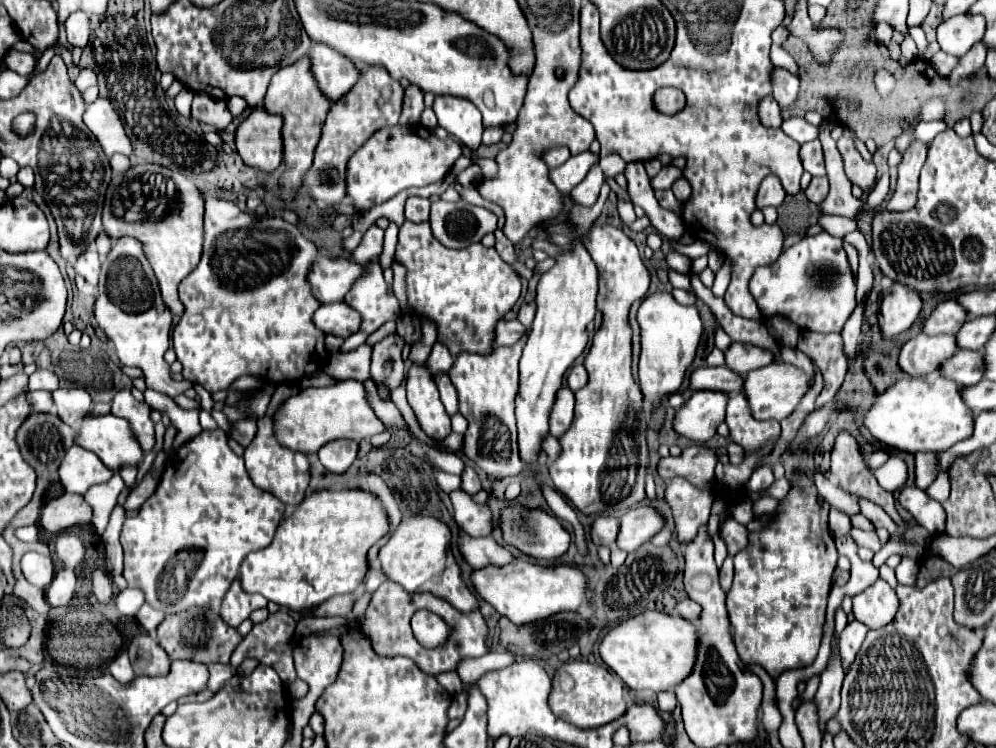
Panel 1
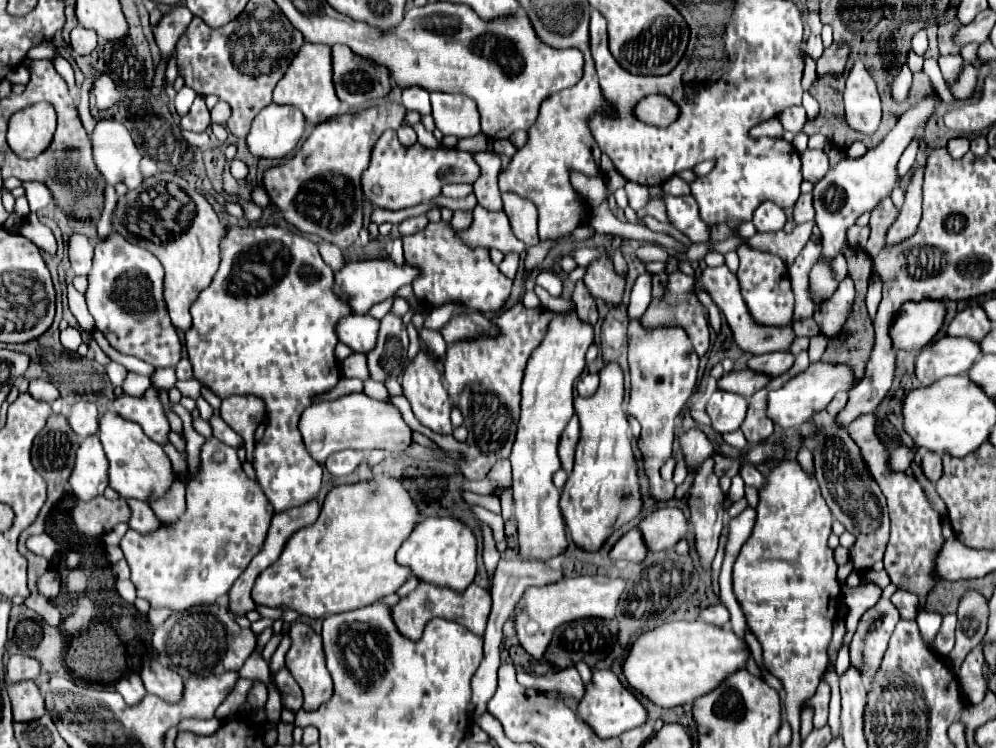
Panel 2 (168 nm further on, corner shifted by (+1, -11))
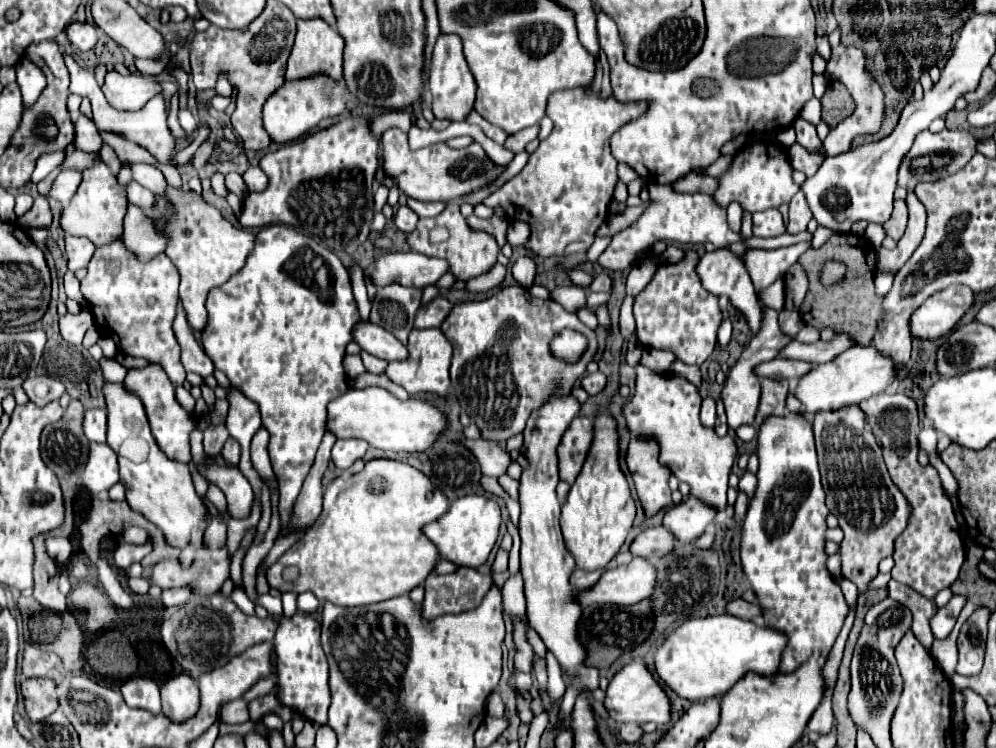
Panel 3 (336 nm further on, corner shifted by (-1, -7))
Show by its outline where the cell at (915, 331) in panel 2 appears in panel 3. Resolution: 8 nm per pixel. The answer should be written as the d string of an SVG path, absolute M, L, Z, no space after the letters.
M948 286L932 294L910 320L912 336L936 340L948 334L958 320L972 308L974 294L968 286Z

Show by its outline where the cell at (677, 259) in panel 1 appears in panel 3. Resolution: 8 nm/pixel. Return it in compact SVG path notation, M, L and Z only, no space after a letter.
M684 250L684 258L676 264L662 264L648 286L634 300L636 338L646 348L670 350L684 364L700 366L716 346L716 334L722 324L718 298L704 290L696 274L696 250Z

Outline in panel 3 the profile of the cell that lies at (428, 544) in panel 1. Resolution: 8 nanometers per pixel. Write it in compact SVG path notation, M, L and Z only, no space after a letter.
M470 494L452 502L450 510L442 518L424 526L424 534L436 544L442 558L448 558L460 566L478 568L480 564L486 562L488 554L492 552L498 540L500 522L502 522L502 508L498 502L488 500L486 496L480 494Z

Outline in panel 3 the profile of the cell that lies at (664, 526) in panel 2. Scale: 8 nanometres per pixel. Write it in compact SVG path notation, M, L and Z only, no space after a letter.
M688 498L686 502L674 506L664 516L664 526L670 528L680 542L692 542L704 534L706 526L714 522L718 510L708 506L698 498Z

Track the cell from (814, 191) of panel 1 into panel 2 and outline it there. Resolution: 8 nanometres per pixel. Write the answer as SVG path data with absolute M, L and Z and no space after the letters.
M800 194L798 202L796 202L796 206L794 206L794 220L796 220L798 224L814 220L814 202L812 202L812 194Z

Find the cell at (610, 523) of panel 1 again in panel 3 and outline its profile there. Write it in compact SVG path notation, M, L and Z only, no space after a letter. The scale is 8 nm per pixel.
M666 526L644 530L630 546L630 552L656 562L674 550L674 534Z

